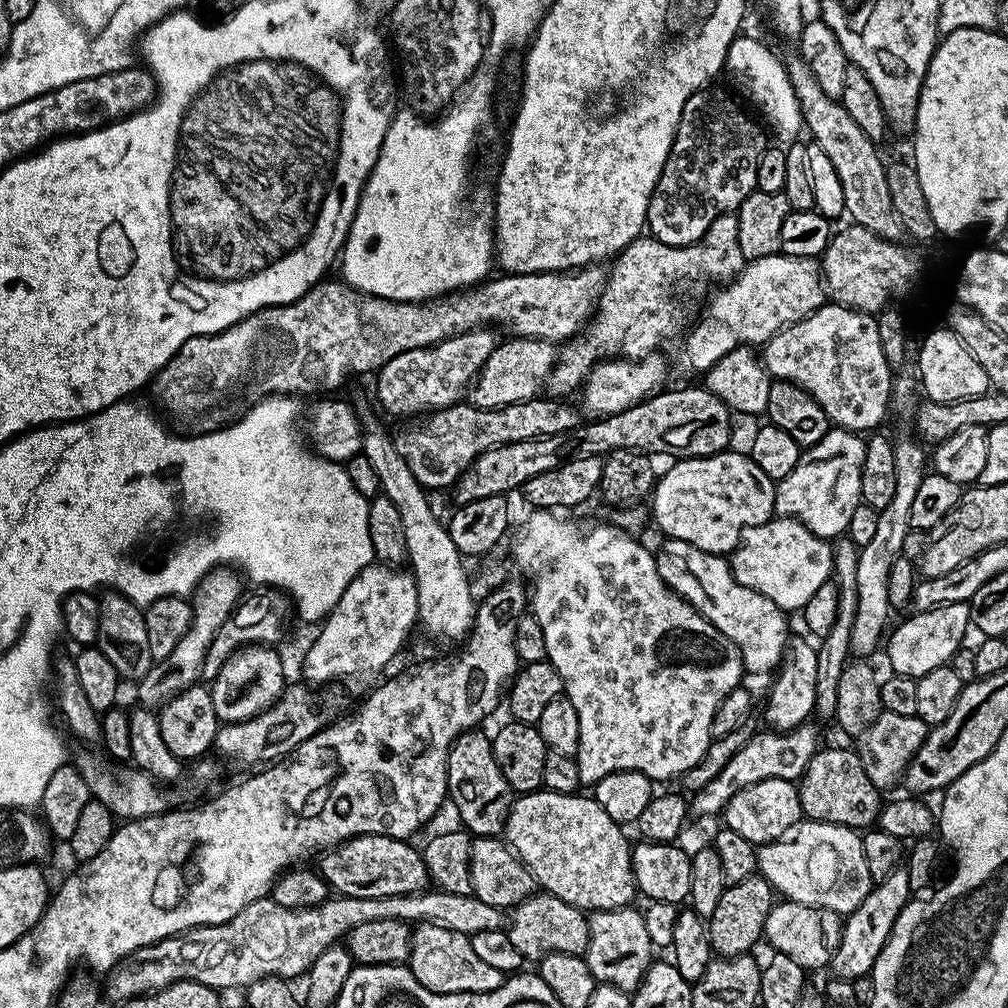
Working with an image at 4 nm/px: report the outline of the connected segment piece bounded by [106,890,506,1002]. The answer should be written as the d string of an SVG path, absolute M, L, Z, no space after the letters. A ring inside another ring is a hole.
M425 890L414 892L411 896L387 896L377 900L366 898L350 898L340 896L329 898L313 908L283 908L278 906L270 898L255 900L246 910L234 914L230 922L225 924L210 924L206 928L191 928L188 932L182 932L179 936L167 936L157 944L151 944L132 952L118 961L116 967L107 973L108 988L106 984L106 996L117 1002L132 1000L136 996L147 996L150 992L157 992L171 984L177 984L183 980L202 982L206 986L221 990L226 987L243 989L254 980L264 979L267 976L290 976L303 977L311 968L313 962L328 947L335 945L341 938L347 937L352 929L362 926L362 922L378 922L379 920L403 920L405 922L421 922L438 925L440 928L454 930L463 936L472 937L474 934L482 934L482 930L498 930L504 928L506 916L503 911L494 906L486 906L476 896L471 894L450 894L439 890Z

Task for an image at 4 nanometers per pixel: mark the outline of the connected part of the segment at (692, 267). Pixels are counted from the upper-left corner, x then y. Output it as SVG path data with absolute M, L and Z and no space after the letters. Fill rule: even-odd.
M732 214L719 216L698 243L688 244L685 248L664 244L648 234L637 236L611 261L612 272L610 268L606 287L586 328L588 341L565 352L563 349L562 359L548 375L547 391L552 391L549 393L556 398L567 397L564 395L575 388L577 391L593 363L607 357L611 348L620 348L619 355L624 358L655 353L660 340L666 339L684 316L680 309L684 284L692 288L695 284L708 284L711 280L735 280L745 263L742 246L738 246L738 222Z

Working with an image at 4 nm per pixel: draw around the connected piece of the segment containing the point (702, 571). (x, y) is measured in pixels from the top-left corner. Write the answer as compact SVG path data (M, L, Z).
M665 539L663 543L660 552L658 548L655 553L655 558L658 574L666 582L666 586L678 593L691 608L701 612L726 639L734 642L734 646L740 652L744 667L749 673L768 671L771 673L783 661L784 650L790 639L788 620L784 617L787 616L785 609L770 602L770 598L766 598L762 593L742 586L742 582L734 578L731 563L724 556L714 556L710 552L703 552L698 550L698 546L690 546L690 542L681 540Z

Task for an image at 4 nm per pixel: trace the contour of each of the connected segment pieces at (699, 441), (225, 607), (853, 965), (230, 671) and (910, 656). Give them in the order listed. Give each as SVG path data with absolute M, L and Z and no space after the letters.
M703 386L697 388L672 388L657 391L648 397L647 400L641 400L639 404L632 404L626 410L615 412L603 418L593 419L593 424L588 422L581 423L579 428L574 428L570 432L565 432L558 436L543 436L534 438L526 442L514 442L513 444L503 444L497 448L486 450L477 458L473 464L460 475L451 489L450 495L456 499L457 505L469 504L478 498L490 498L491 496L507 497L508 492L523 489L530 478L537 474L546 474L546 470L554 470L560 464L563 464L569 457L577 456L598 456L605 457L609 452L622 450L623 448L634 448L638 452L653 454L652 452L661 452L668 458L691 458L694 456L717 456L718 453L725 451L732 440L732 419L733 413L724 405L724 400L718 398Z
M228 566L214 568L200 579L200 585L190 597L192 605L190 630L186 630L178 646L174 646L170 658L155 661L152 669L135 685L136 696L140 699L137 701L143 707L159 710L164 707L166 701L172 700L182 690L192 687L200 680L202 662L206 662L206 650L210 650L210 642L214 642L214 634L222 630L222 622L230 618L230 614L242 599L239 579L241 580L241 577Z
M897 866L889 876L875 881L870 894L866 894L864 901L853 912L847 913L843 921L840 946L832 954L830 963L830 972L833 977L852 981L860 975L871 973L878 954L882 954L882 946L886 946L886 938L898 914L911 896L907 867Z
M248 645L240 648L226 660L209 692L214 704L216 719L221 723L236 723L249 720L260 712L272 707L287 687L284 666L277 649L267 645Z
M943 604L925 612L913 611L911 615L893 630L889 640L887 637L886 646L888 642L888 660L895 675L919 678L945 667L965 643L964 635L970 632L970 610L967 604Z

